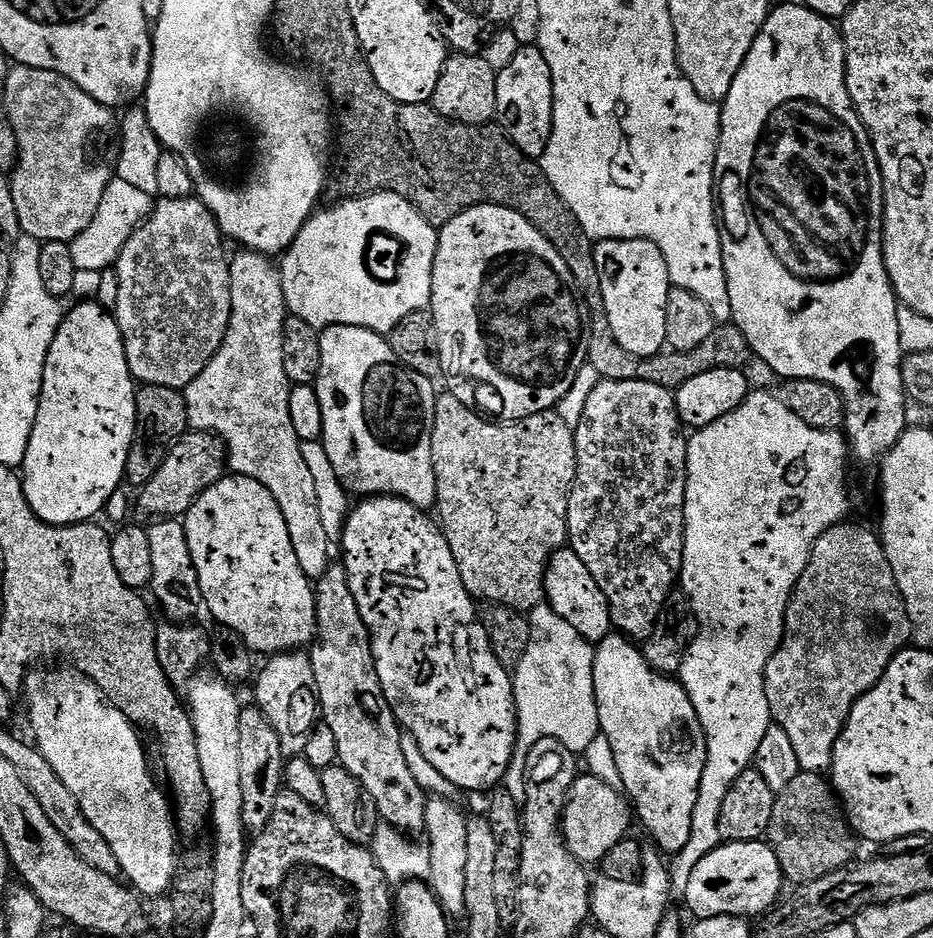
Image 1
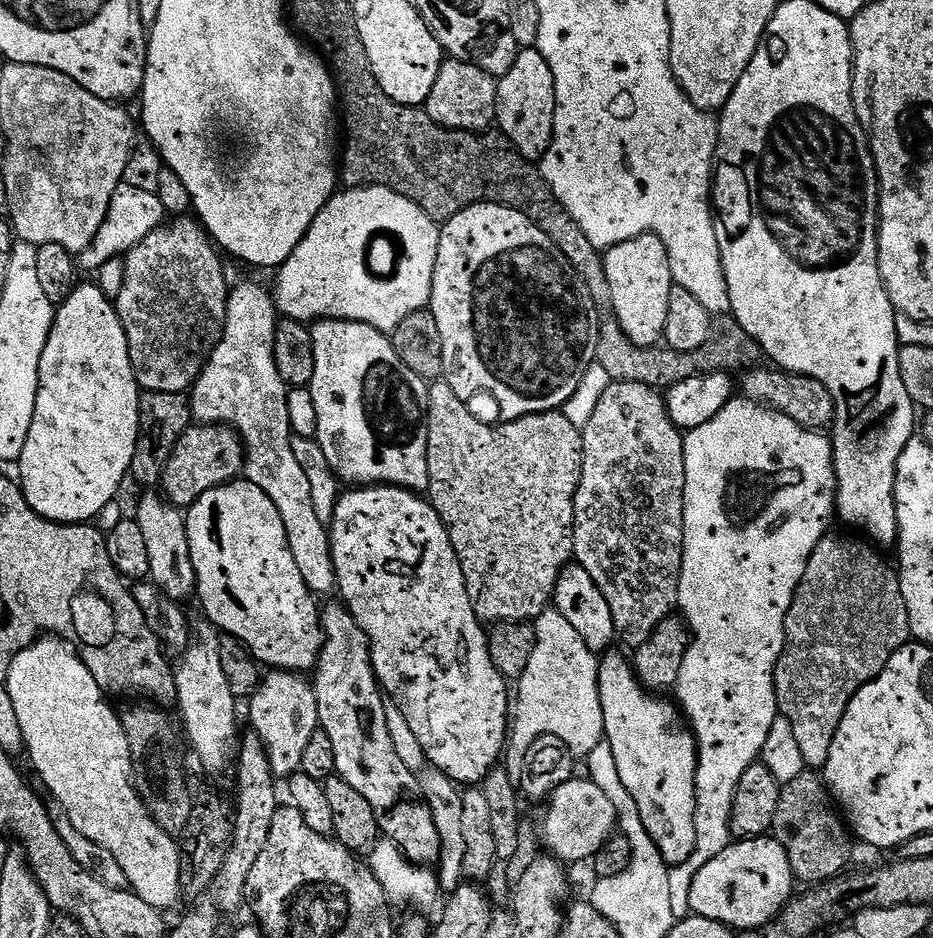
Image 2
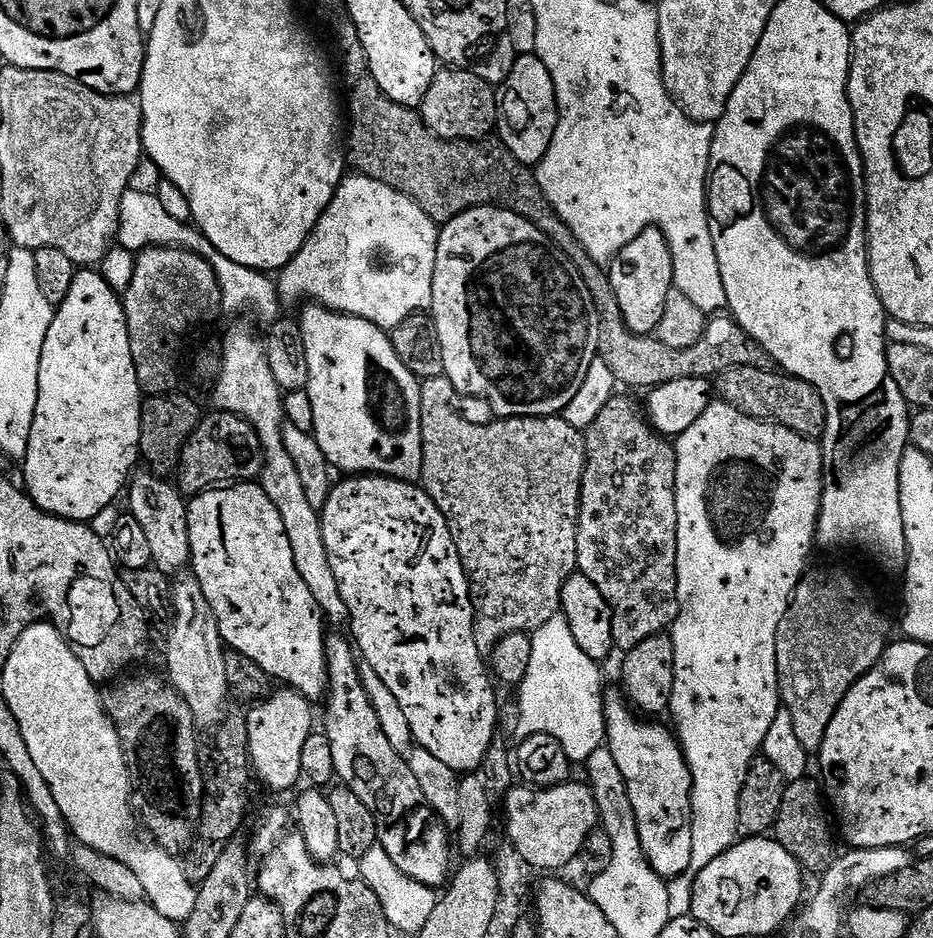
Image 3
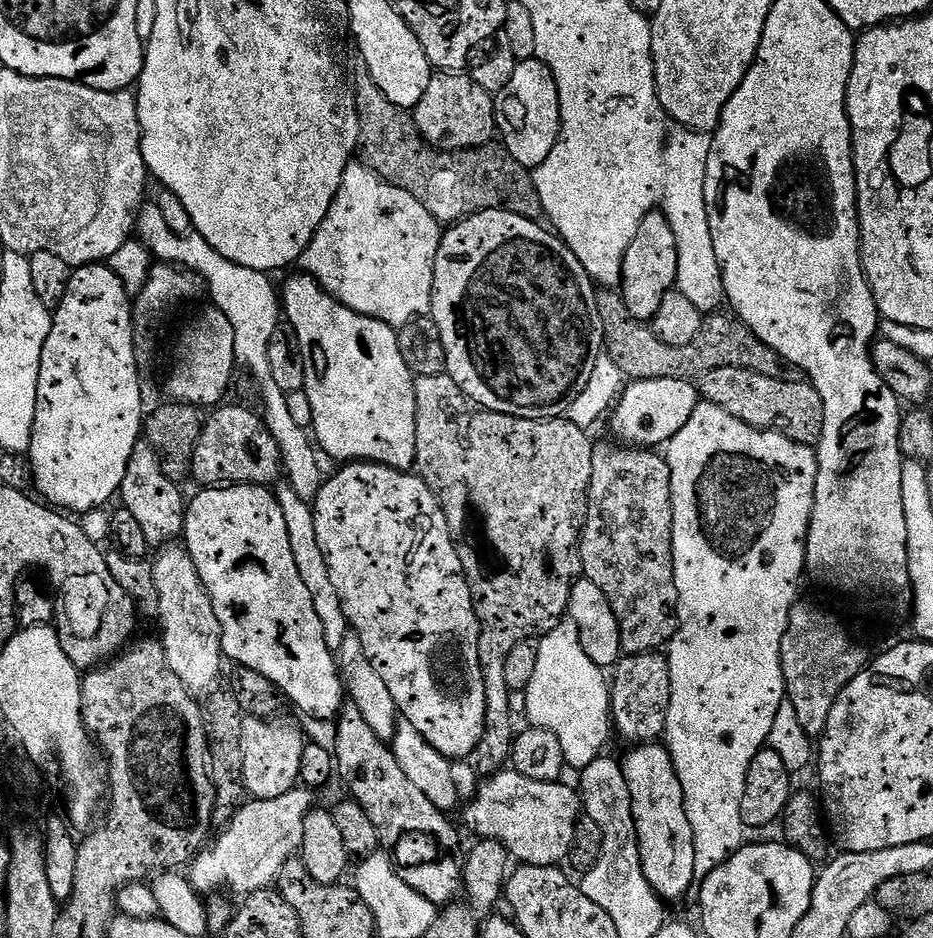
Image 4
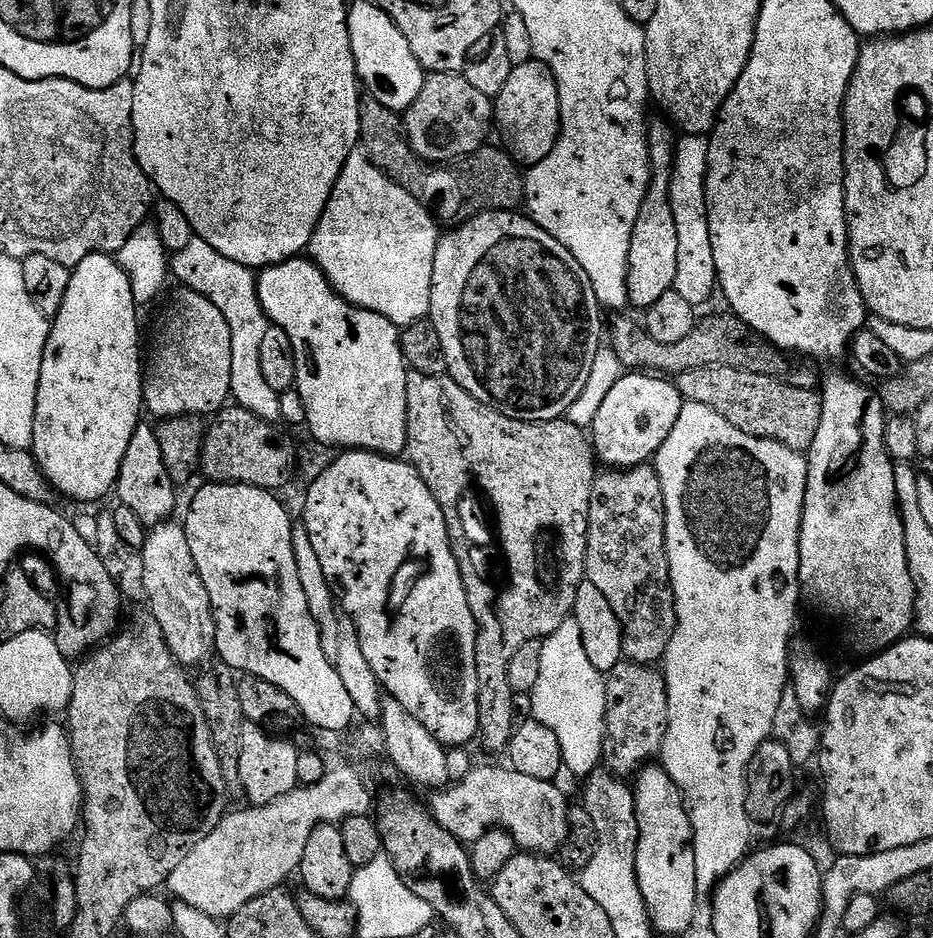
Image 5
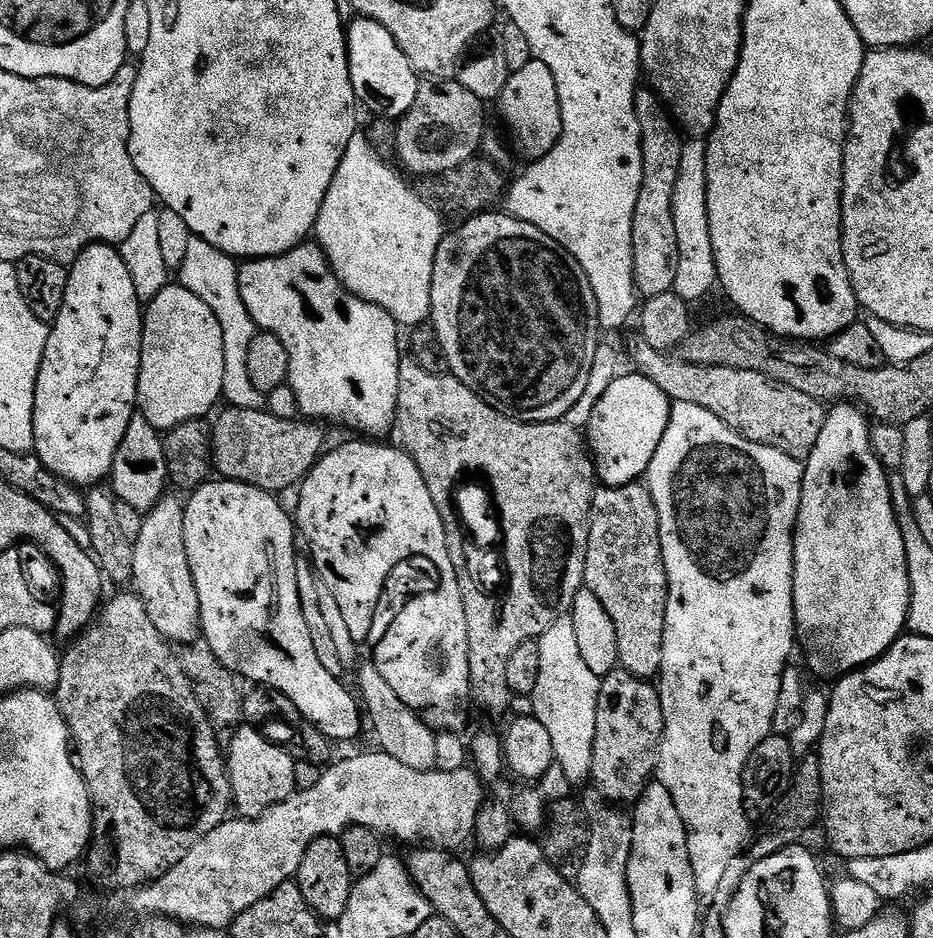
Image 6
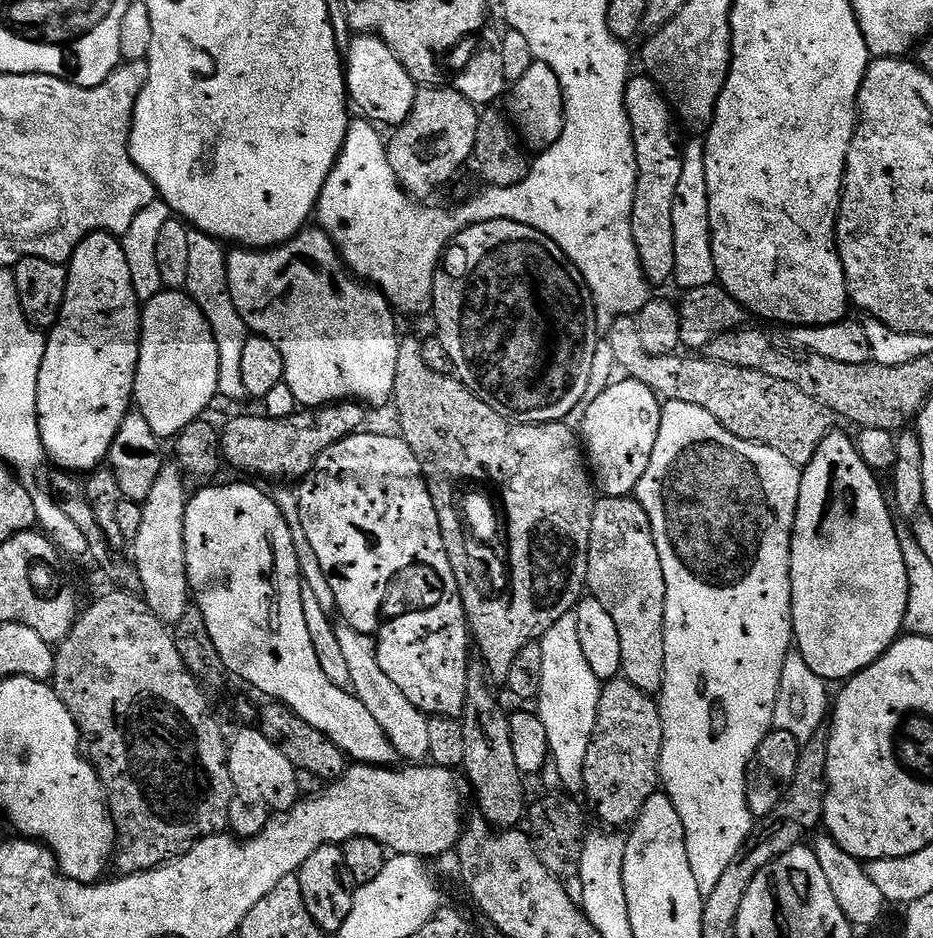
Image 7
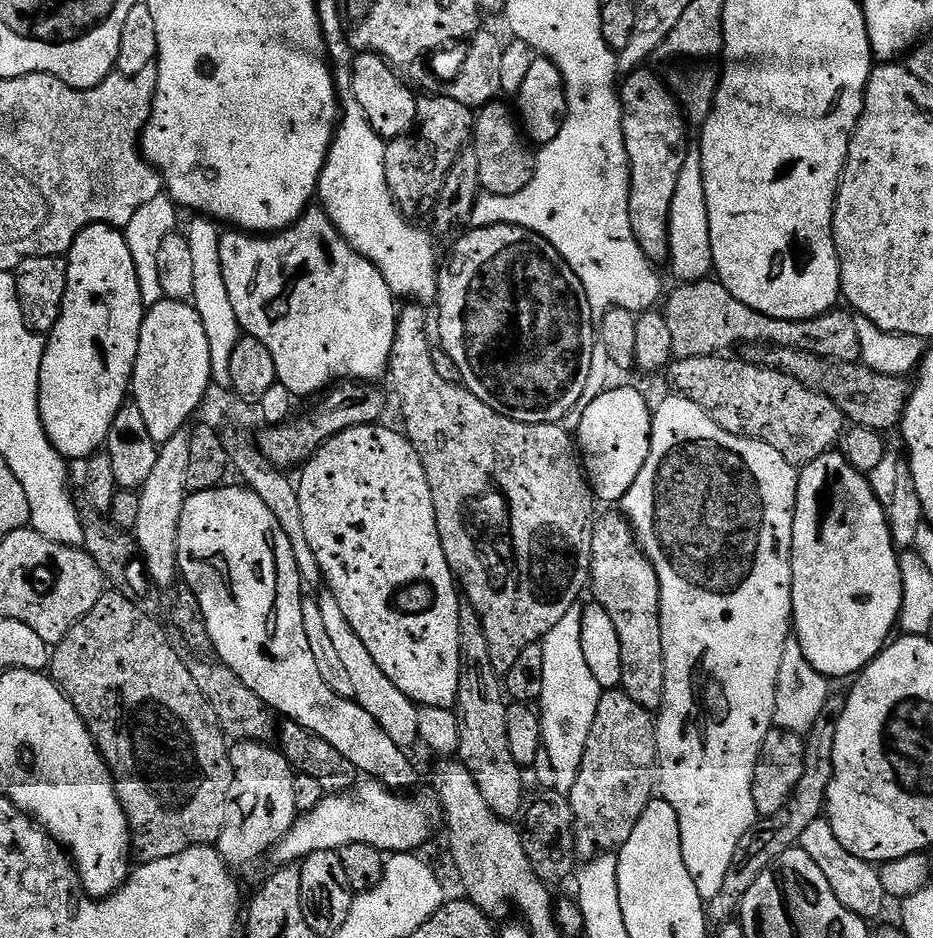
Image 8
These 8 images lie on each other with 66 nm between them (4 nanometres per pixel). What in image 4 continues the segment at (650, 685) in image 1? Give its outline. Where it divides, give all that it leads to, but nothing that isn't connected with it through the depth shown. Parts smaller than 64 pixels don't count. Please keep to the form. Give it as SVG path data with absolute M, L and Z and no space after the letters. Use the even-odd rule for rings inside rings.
M663 743L641 744L631 751L622 760L622 767L630 786L642 870L646 874L646 882L650 882L661 900L680 900L687 894L688 887L697 883L694 830L690 830L690 818L686 818L682 782L678 782L674 762Z

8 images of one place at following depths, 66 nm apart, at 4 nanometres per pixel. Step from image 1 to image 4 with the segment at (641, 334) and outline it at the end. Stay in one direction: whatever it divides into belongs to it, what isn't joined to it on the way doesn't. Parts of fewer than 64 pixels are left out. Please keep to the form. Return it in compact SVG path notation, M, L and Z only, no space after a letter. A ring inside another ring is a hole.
M653 210L642 218L638 226L638 234L634 242L624 252L620 284L626 302L626 310L630 310L632 319L651 322L658 314L658 306L662 306L662 298L676 288L678 274L678 242L674 238L674 230L664 217L663 211Z

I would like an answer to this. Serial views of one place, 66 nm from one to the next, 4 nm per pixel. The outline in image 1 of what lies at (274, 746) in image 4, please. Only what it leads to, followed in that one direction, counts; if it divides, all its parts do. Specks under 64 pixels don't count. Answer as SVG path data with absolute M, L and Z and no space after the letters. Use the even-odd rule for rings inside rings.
M304 650L282 652L273 655L269 660L272 661L264 669L260 668L255 677L256 700L254 704L255 707L264 711L270 726L274 726L285 757L291 758L304 753L308 734L318 723L314 666L311 655Z

